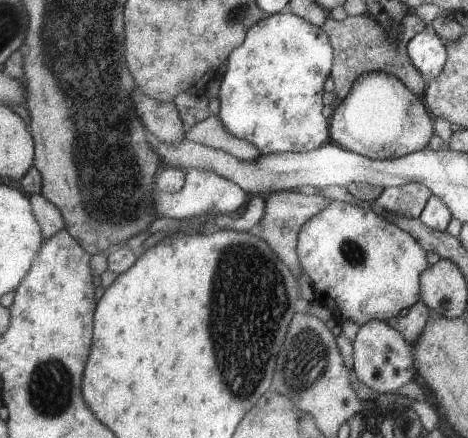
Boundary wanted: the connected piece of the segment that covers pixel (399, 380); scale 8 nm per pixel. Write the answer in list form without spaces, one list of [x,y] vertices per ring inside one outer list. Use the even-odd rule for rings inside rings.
[[[374,319],[361,325],[353,343],[354,372],[357,379],[378,394],[398,393],[417,375],[411,344],[386,321]]]

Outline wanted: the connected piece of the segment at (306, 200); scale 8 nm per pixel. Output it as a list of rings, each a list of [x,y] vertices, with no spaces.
[[[298,190],[280,191],[272,193],[268,197],[266,199],[266,215],[260,221],[264,228],[260,237],[286,262],[293,273],[298,273],[300,276],[301,264],[297,255],[299,230],[306,221],[309,221],[310,218],[317,215],[323,208],[326,208],[331,203],[331,199],[319,193],[305,195],[299,193]]]

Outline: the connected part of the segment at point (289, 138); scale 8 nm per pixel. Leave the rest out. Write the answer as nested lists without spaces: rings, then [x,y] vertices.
[[[286,12],[267,15],[252,26],[244,42],[234,49],[226,72],[221,76],[218,118],[224,128],[242,140],[252,142],[262,155],[270,153],[301,153],[317,149],[328,140],[328,120],[322,116],[324,82],[332,66],[332,47],[329,35],[298,15]]]

